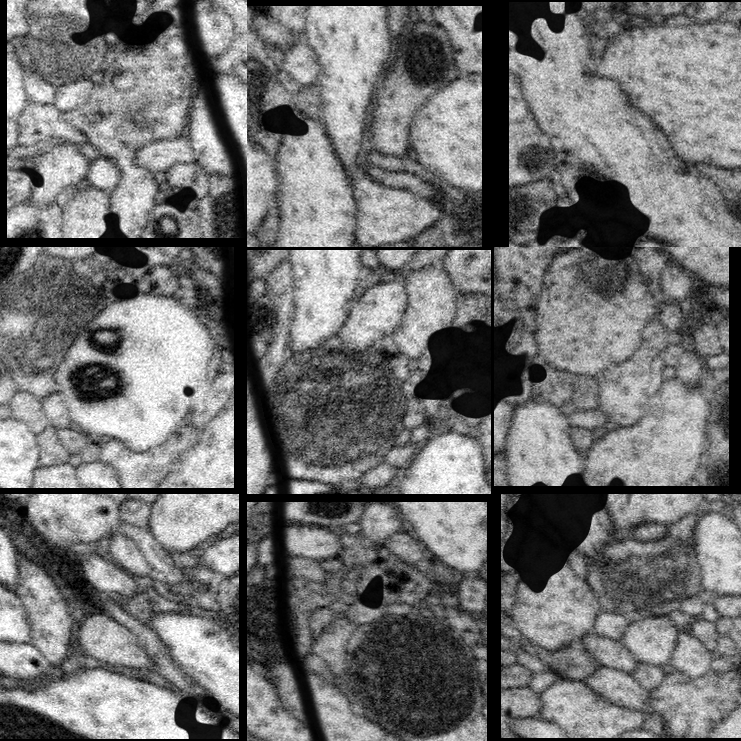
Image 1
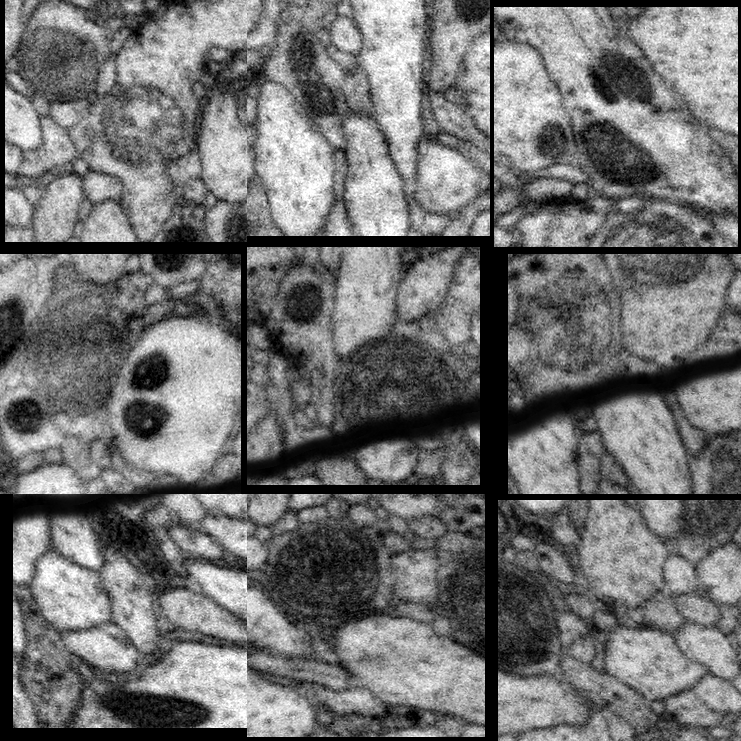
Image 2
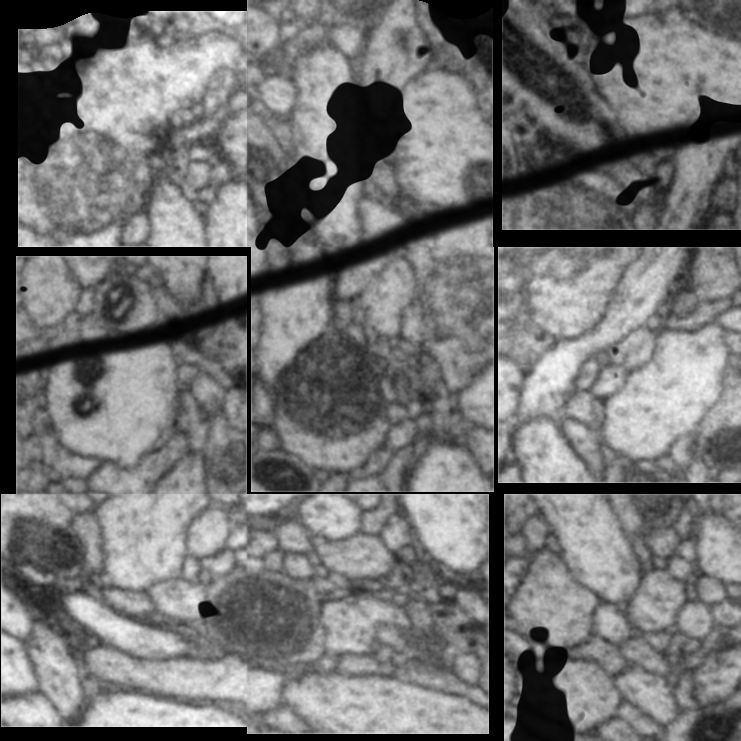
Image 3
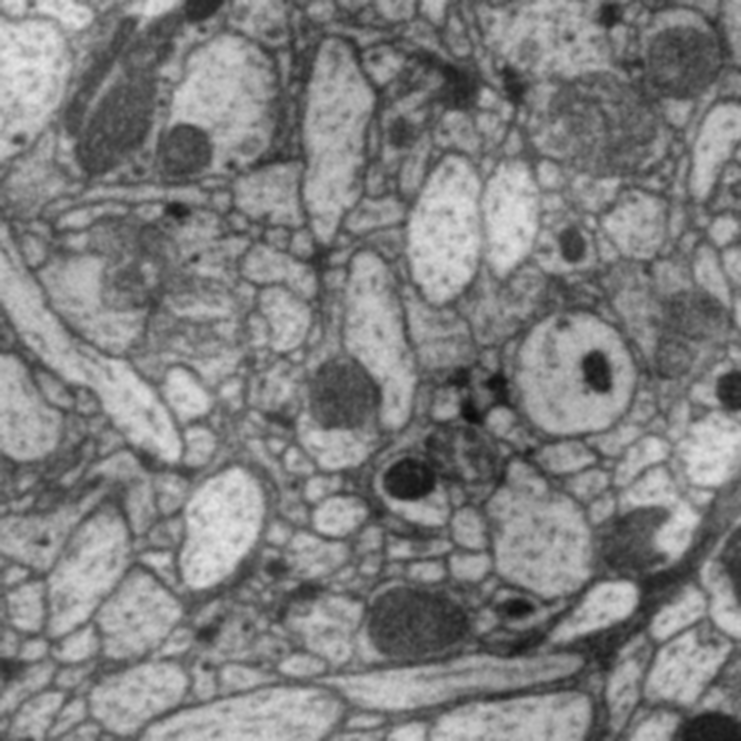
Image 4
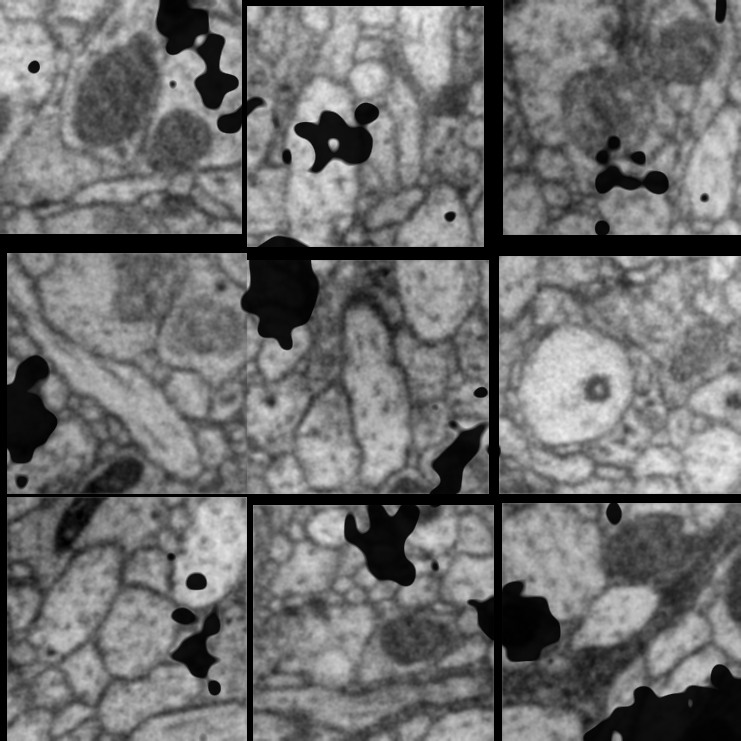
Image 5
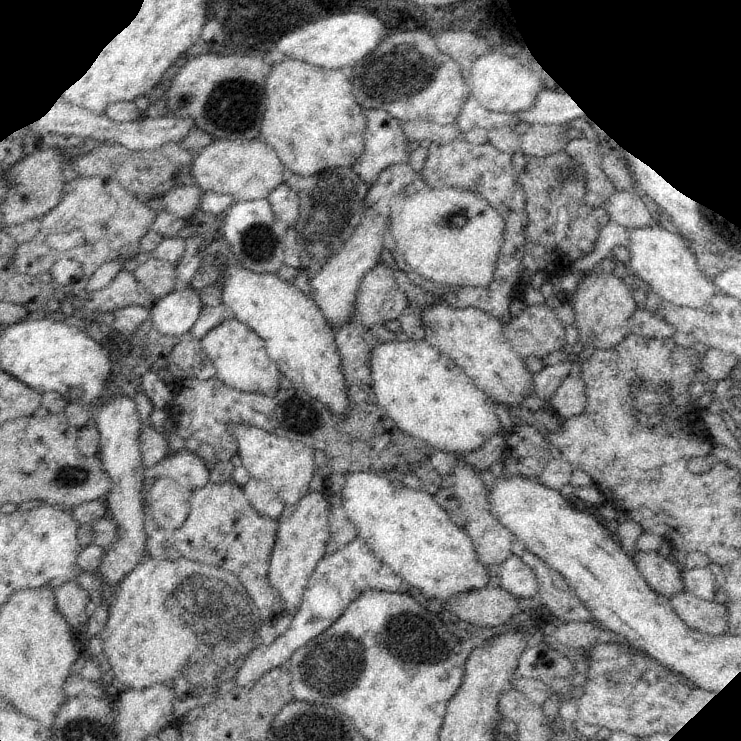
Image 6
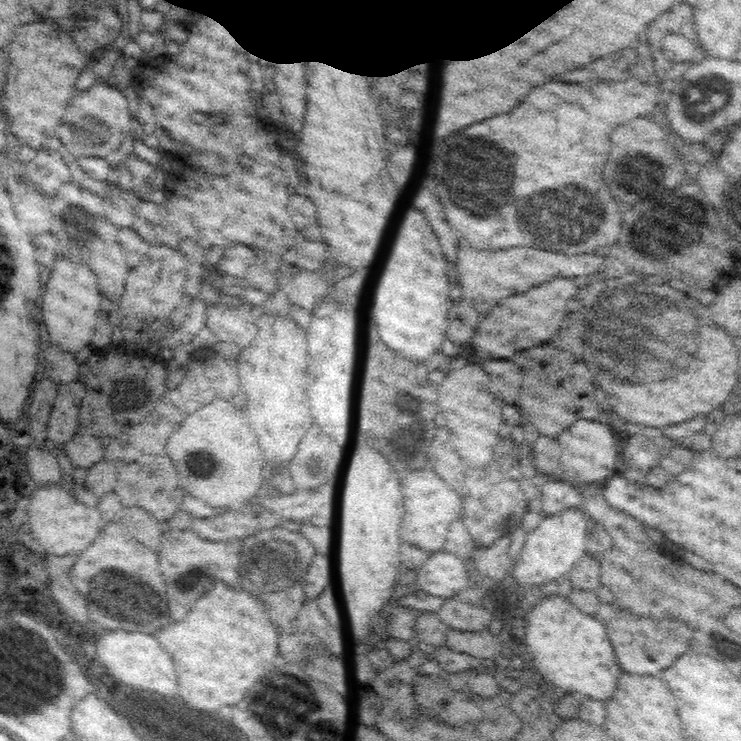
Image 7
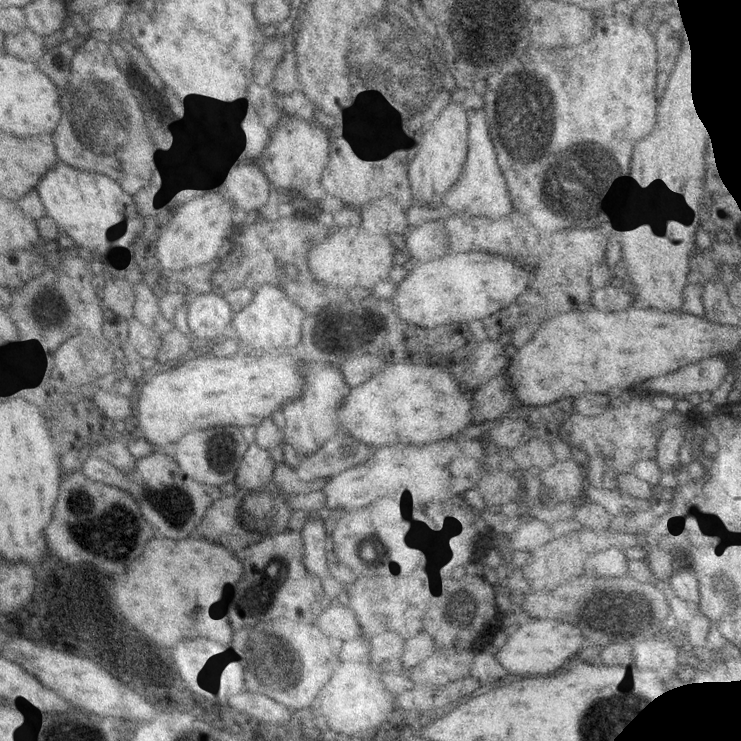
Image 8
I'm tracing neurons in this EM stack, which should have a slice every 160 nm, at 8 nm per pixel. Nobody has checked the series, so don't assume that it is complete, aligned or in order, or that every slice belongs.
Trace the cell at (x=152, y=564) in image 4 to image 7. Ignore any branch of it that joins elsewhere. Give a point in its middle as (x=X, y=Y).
(x=646, y=645)

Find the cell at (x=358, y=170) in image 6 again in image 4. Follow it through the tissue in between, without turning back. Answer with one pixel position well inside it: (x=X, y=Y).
(x=584, y=487)

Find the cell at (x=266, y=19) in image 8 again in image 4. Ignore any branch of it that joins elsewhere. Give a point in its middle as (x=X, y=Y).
(x=54, y=393)

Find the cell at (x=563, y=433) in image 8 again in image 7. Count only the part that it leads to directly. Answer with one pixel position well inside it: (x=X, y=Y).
(x=214, y=200)

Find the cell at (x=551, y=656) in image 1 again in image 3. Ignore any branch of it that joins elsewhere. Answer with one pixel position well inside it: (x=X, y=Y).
(x=607, y=654)

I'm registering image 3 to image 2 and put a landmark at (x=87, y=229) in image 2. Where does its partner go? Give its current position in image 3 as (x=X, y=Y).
(x=23, y=281)

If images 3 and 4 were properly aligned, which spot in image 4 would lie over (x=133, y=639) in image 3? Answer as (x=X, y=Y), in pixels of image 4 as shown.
(x=557, y=632)

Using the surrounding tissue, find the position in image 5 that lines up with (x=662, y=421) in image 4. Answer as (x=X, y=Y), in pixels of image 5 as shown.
(x=667, y=429)

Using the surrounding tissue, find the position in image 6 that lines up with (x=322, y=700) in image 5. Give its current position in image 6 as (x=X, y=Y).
(x=57, y=186)

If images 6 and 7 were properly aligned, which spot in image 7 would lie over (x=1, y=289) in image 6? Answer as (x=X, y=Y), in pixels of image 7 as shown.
(x=547, y=718)

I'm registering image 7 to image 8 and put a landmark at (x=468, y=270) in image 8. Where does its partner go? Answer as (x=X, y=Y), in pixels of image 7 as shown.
(x=423, y=307)

